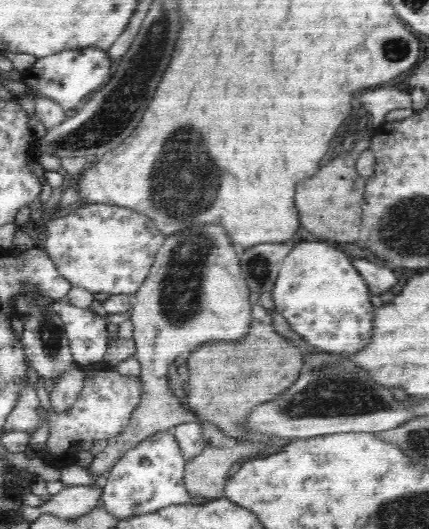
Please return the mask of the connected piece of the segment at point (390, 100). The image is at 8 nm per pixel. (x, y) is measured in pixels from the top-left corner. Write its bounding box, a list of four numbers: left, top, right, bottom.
[355,87,412,121]

